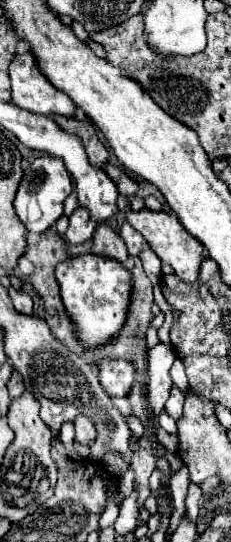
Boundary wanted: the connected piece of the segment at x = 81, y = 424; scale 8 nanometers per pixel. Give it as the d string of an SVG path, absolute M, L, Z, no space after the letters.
M78 415L74 425L76 425L76 441L78 443L92 443L96 439L96 427L90 417Z

